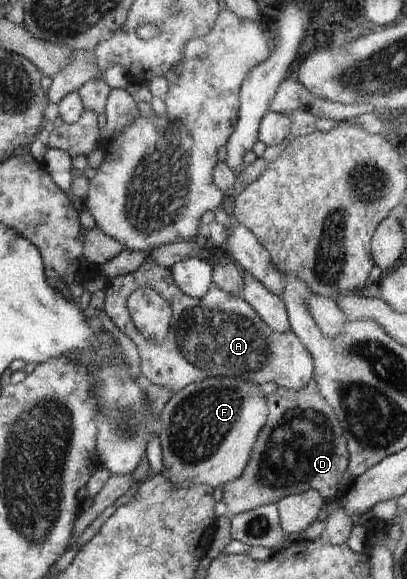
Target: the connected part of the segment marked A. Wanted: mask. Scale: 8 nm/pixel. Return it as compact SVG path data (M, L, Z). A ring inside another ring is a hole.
M147 258L141 267L133 273L114 277L107 281L105 286L105 304L104 311L111 318L115 326L129 337L137 346L141 358L141 374L149 378L156 386L178 392L190 384L206 380L207 378L242 378L248 380L256 386L266 384L266 382L275 382L278 387L284 387L290 390L302 390L304 386L310 384L310 380L315 378L315 360L311 352L302 344L302 341L293 330L288 334L274 332L262 318L255 308L248 304L242 297L228 294L226 290L212 288L204 298L196 298L185 293L183 289L176 284L172 270L165 266L158 266ZM148 286L152 290L159 292L161 296L167 298L173 308L173 317L171 322L171 331L164 344L154 344L148 338L144 338L142 332L136 330L136 324L128 312L128 300L137 288Z

